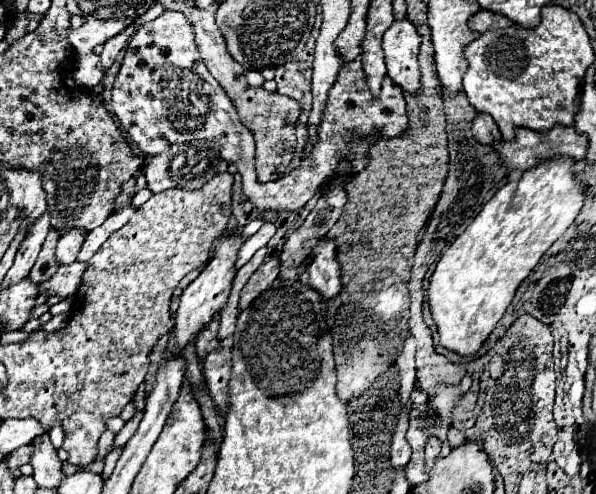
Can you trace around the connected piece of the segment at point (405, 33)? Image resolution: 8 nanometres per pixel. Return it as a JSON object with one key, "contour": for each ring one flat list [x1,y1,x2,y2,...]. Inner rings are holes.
{"contour":[[394,21,384,33,384,53,390,79,408,93,420,91,418,47,420,37,410,21]]}

